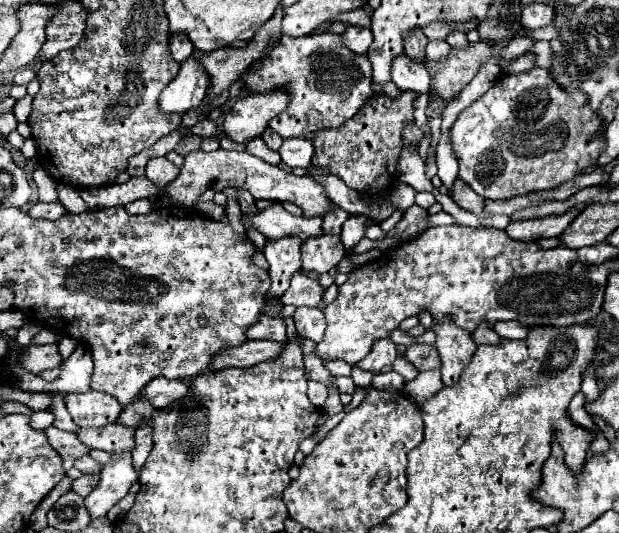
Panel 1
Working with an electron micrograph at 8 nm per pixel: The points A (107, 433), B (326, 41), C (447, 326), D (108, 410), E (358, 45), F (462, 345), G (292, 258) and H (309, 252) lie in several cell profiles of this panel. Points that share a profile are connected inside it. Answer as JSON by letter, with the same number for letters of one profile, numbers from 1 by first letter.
{"A":1,"B":2,"C":3,"D":4,"E":5,"F":3,"G":6,"H":7}

